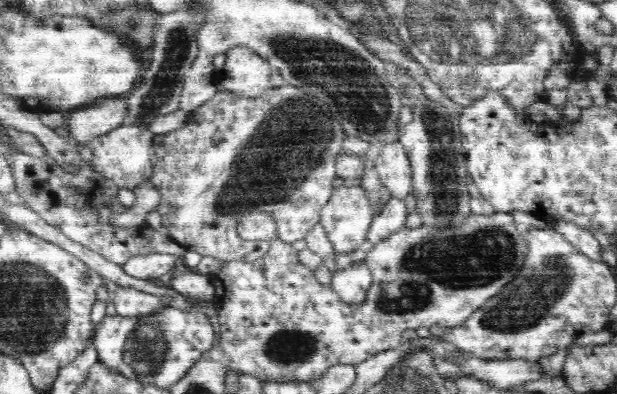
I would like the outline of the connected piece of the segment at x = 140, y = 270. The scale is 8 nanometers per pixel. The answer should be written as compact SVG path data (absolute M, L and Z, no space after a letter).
M149 253L133 257L125 266L124 271L139 280L156 281L161 275L169 273L182 263L182 257L175 255Z

